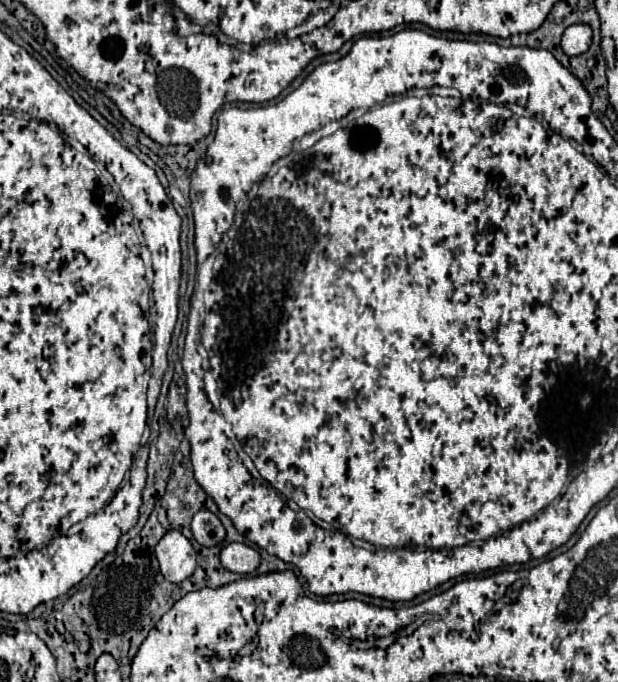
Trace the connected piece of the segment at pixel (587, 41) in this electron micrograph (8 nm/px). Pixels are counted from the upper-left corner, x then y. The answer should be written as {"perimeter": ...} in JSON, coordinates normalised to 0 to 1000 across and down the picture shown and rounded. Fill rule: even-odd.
{"perimeter":[[[927,35],[911,47],[908,67],[917,82],[937,82],[956,67],[956,38]]]}

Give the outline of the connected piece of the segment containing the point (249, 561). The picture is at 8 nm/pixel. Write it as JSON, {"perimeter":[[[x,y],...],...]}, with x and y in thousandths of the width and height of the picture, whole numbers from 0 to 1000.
{"perimeter":[[[374,795],[358,806],[358,827],[380,842],[406,842],[419,830],[419,809],[400,798]]]}

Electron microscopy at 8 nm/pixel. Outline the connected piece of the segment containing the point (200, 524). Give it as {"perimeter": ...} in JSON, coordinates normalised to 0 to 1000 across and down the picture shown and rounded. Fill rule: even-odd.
{"perimeter":[[[322,748],[312,757],[309,777],[312,777],[316,792],[325,801],[335,801],[335,804],[354,798],[364,789],[364,774],[361,774],[358,762],[345,751],[338,751],[338,748]]]}

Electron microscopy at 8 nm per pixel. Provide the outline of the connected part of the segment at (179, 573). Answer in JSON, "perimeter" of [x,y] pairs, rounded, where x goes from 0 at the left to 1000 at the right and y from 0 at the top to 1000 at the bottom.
{"perimeter":[[[273,777],[257,792],[251,801],[251,815],[261,827],[267,850],[273,853],[296,853],[319,830],[319,809],[290,777]]]}

